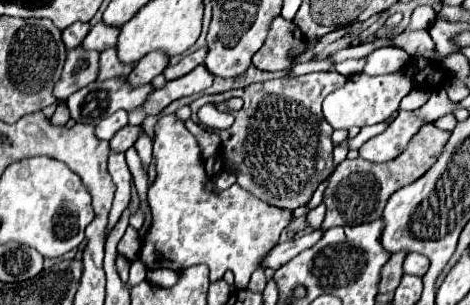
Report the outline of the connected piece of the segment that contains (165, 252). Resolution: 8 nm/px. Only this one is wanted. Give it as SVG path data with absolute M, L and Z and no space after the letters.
M174 114L160 118L156 124L154 158L158 176L148 190L152 224L142 238L138 258L148 270L170 268L182 272L188 266L206 264L210 268L210 282L220 280L226 270L232 270L234 288L246 288L250 274L258 268L258 258L278 244L280 232L292 220L292 212L262 202L238 184L216 192L212 178L206 174L196 138Z

